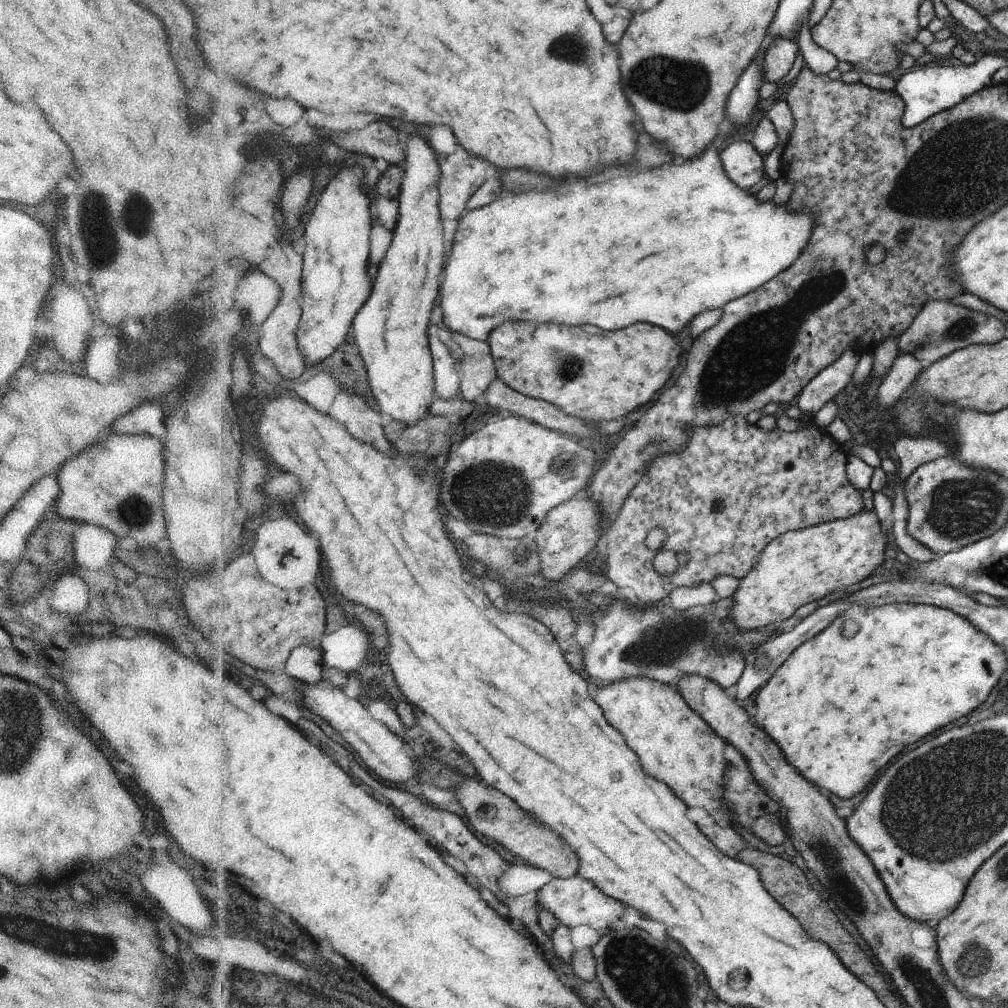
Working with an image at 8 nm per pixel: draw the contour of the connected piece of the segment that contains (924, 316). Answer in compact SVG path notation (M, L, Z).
M944 300L928 302L928 306L920 312L916 322L900 336L898 350L900 354L912 354L924 368L932 362L952 354L954 350L960 350L970 344L996 344L1004 338L1004 324L992 316L970 312L962 306L954 306Z

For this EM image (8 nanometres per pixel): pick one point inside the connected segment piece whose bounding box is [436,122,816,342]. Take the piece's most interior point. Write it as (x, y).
(658, 246)

